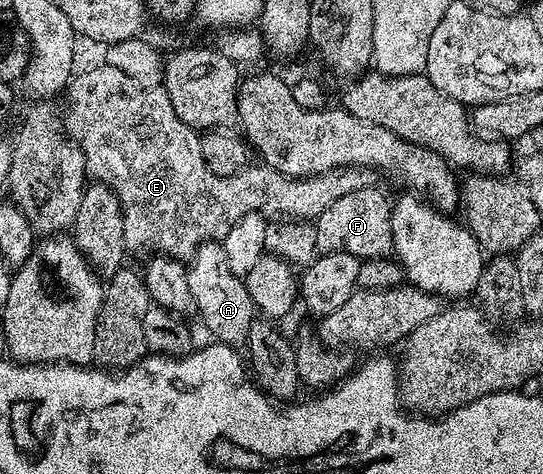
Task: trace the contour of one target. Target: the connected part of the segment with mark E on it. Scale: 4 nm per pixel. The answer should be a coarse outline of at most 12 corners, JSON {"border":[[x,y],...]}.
{"border":[[104,63],[65,132],[126,250],[189,259],[248,213],[315,219],[357,165],[217,177],[161,85]]}

